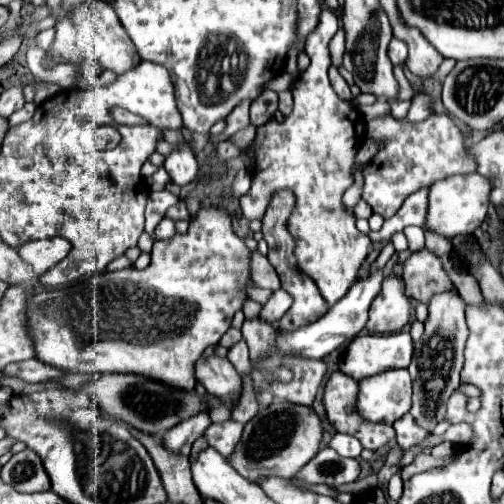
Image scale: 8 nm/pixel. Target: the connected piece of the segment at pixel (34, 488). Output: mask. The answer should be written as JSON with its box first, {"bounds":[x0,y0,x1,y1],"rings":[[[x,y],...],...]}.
{"bounds":[2,448,50,492],"rings":[[[26,448],[14,454],[2,468],[2,480],[18,492],[44,492],[50,490],[50,480],[40,456]]]}

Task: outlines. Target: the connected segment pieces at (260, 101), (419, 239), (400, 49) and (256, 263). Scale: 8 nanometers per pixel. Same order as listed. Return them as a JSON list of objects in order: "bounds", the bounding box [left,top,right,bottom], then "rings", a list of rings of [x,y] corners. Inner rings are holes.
[{"bounds":[250,92,278,126],"rings":[[[262,92],[254,102],[252,102],[252,108],[250,108],[250,122],[254,126],[264,126],[266,122],[272,120],[274,112],[278,110],[278,94],[276,92]]]},{"bounds":[404,226,424,250],"rings":[[[408,226],[404,228],[404,234],[406,234],[406,240],[408,240],[408,248],[410,250],[416,250],[416,248],[422,248],[424,246],[424,232],[416,226]]]},{"bounds":[388,38,408,64],"rings":[[[392,38],[390,46],[388,46],[388,56],[390,56],[392,64],[404,64],[404,60],[408,56],[406,44],[402,40],[398,40],[398,38]]]},{"bounds":[250,252,280,292],"rings":[[[250,252],[250,282],[256,288],[268,288],[272,292],[280,288],[280,278],[276,270],[268,264],[268,258],[258,252]]]}]

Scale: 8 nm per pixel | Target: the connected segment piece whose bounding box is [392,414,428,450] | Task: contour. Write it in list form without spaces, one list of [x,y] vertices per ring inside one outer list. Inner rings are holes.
[[[410,414],[408,416],[402,416],[392,426],[396,430],[396,440],[398,440],[398,446],[402,450],[406,450],[406,448],[422,442],[428,436],[428,432],[424,432],[424,428],[420,428]]]

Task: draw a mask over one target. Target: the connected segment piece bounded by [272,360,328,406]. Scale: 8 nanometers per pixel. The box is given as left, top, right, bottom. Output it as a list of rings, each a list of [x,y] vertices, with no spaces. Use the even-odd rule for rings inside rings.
[[[300,360],[300,364],[296,364],[292,384],[276,384],[272,392],[280,400],[312,406],[316,392],[326,376],[326,370],[328,366],[322,360]]]

